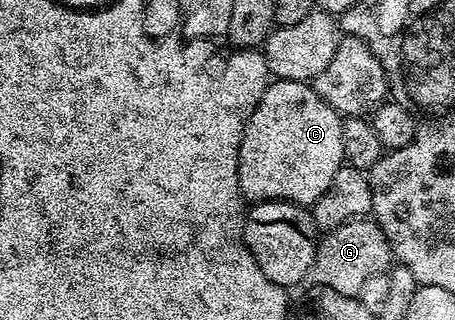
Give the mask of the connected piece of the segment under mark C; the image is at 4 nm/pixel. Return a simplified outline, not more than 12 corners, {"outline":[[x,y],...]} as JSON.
{"outline":[[273,80],[249,112],[250,203],[312,207],[345,162],[342,115]]}

